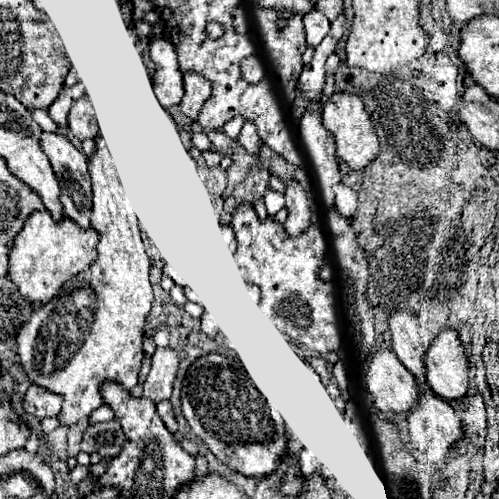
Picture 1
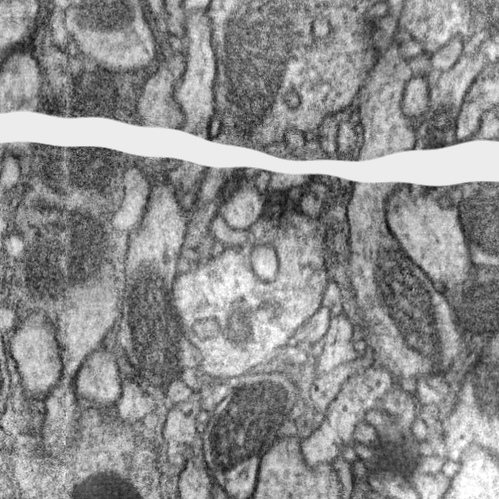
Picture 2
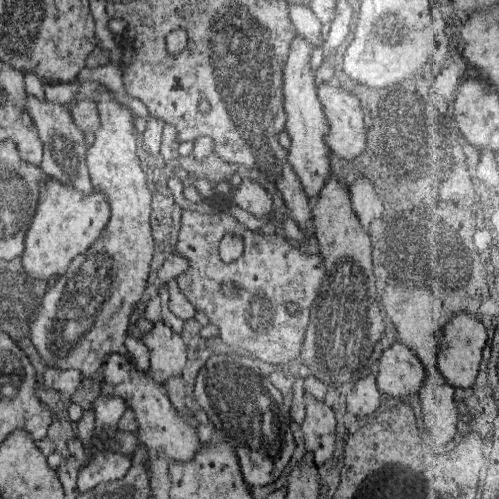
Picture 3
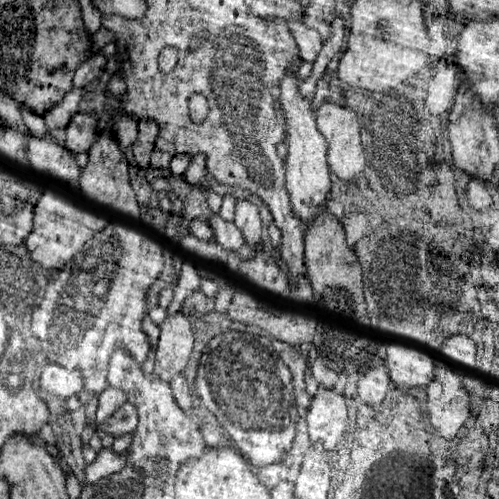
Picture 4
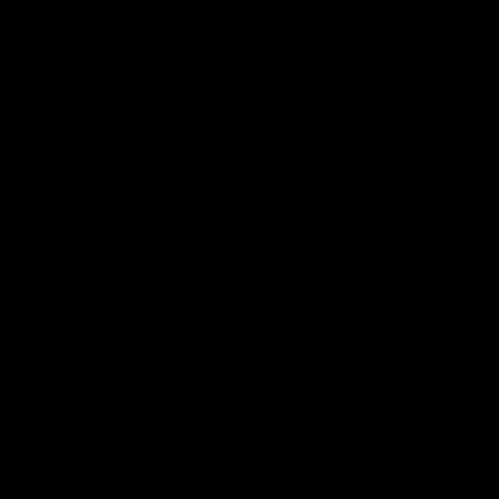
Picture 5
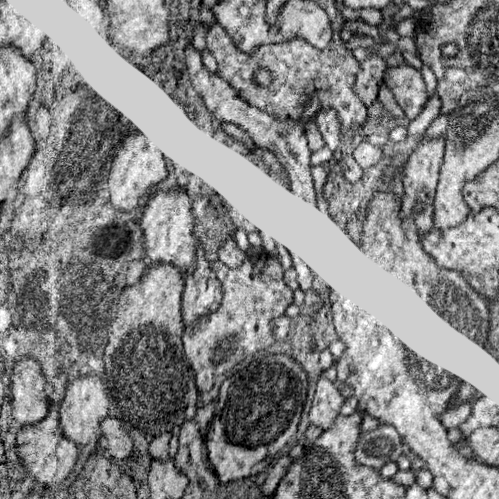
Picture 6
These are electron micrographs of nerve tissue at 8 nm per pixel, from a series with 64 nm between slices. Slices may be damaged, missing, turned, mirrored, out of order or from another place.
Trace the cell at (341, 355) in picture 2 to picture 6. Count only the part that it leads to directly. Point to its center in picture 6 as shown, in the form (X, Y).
(326, 405)

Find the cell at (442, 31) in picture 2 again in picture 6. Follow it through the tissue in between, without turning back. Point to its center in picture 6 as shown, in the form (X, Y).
(486, 24)

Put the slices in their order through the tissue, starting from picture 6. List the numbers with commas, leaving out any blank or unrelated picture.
6, 1, 4, 3, 2

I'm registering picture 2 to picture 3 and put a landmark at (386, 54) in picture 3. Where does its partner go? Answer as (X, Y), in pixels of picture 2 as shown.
(113, 33)

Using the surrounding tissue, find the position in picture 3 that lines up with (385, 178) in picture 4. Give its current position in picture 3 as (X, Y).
(392, 163)

